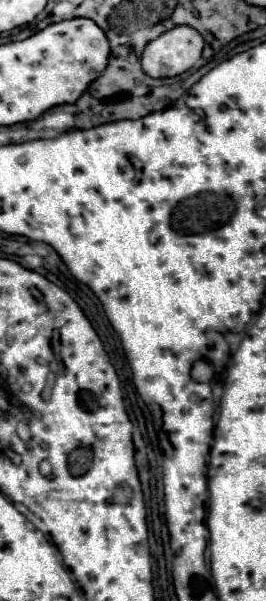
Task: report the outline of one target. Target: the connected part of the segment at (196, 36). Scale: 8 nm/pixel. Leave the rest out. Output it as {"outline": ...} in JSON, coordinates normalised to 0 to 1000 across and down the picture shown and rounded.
{"outline":[[[677,42],[549,75],[534,88],[534,115],[571,131],[662,128],[752,98],[759,78],[759,58],[707,42]]]}

